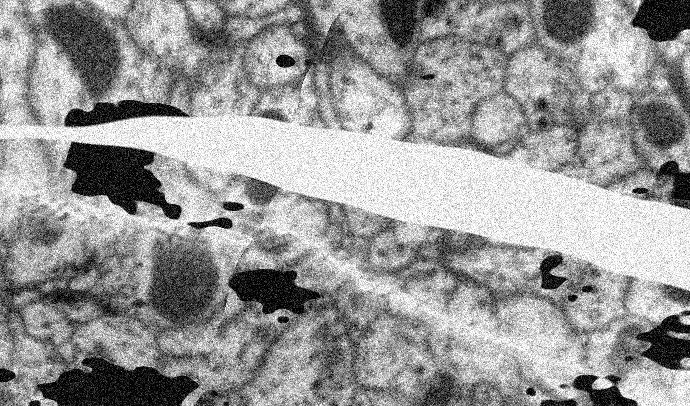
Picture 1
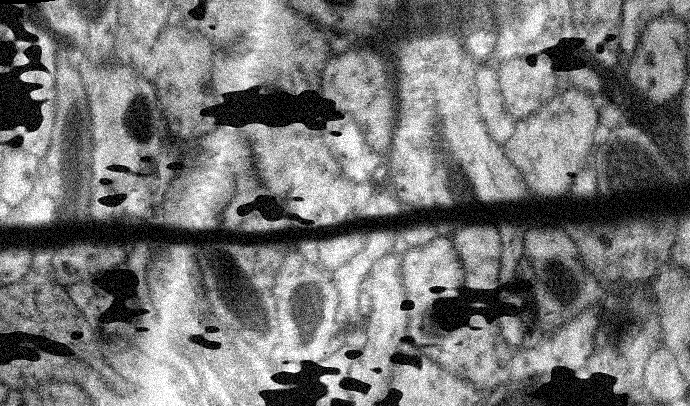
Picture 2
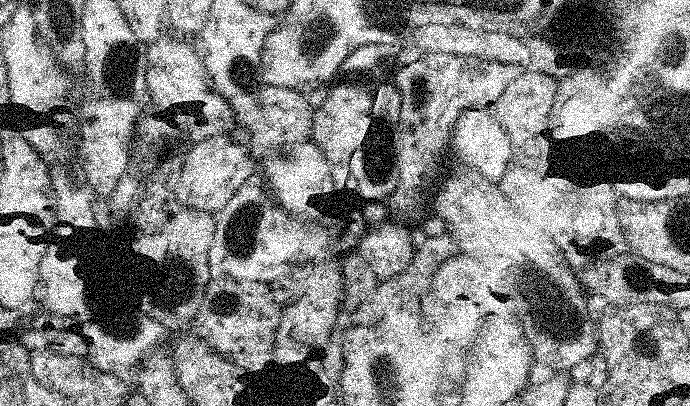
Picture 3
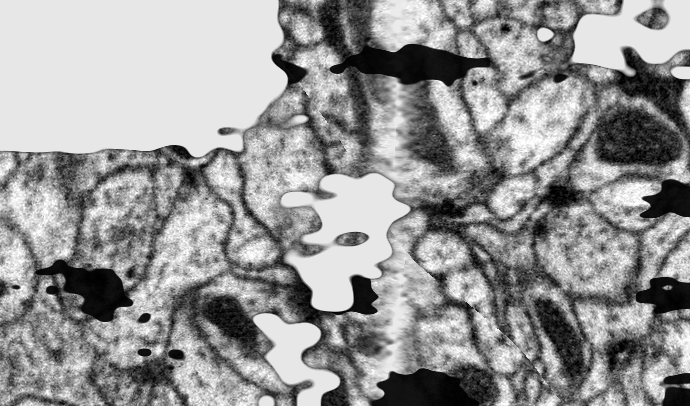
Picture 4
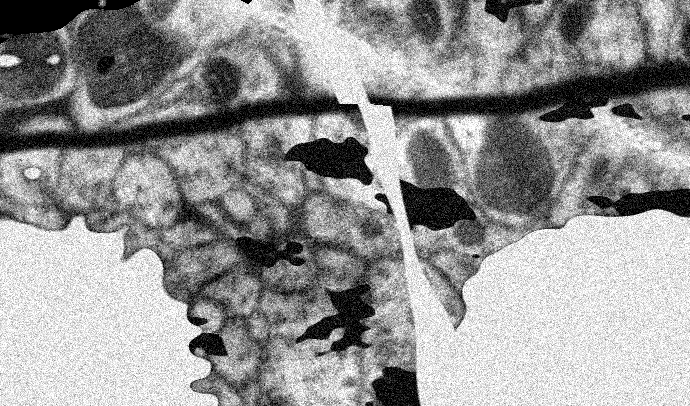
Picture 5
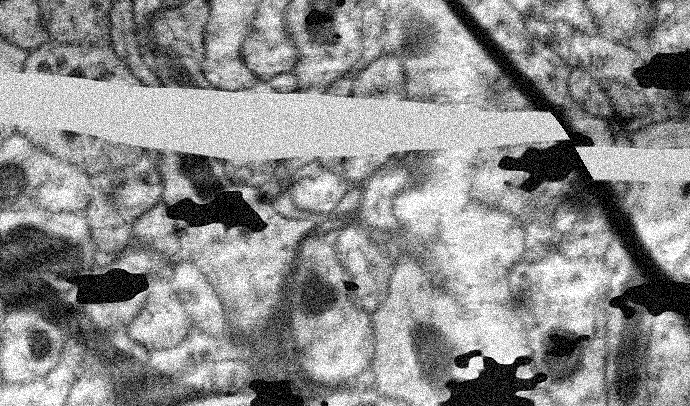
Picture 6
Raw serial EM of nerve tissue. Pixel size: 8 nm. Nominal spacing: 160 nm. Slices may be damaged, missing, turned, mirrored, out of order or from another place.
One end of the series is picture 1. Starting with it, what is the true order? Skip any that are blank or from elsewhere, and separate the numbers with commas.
1, 5, 3, 6, 2, 4

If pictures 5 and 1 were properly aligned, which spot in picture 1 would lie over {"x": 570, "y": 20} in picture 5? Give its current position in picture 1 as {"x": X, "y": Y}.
{"x": 89, "y": 38}

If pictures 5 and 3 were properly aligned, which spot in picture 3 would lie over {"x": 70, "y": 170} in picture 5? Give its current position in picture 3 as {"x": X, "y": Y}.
{"x": 550, "y": 120}

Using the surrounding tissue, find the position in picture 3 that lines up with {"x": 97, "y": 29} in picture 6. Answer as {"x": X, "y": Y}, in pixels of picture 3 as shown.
{"x": 626, "y": 330}

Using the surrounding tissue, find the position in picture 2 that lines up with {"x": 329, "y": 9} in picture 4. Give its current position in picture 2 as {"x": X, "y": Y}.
{"x": 357, "y": 8}

